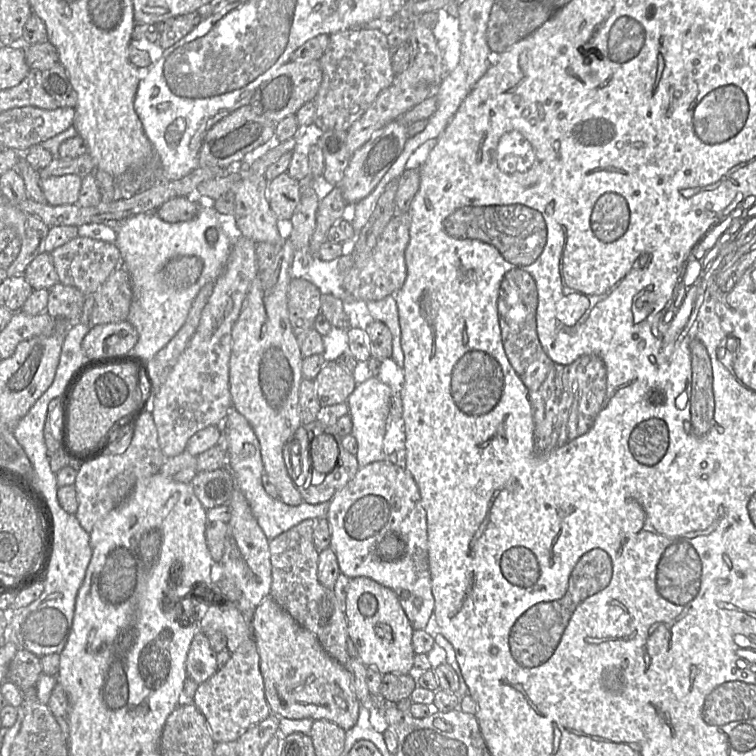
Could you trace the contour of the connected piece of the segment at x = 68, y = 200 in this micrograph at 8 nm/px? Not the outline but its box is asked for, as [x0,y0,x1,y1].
[42,174,82,205]

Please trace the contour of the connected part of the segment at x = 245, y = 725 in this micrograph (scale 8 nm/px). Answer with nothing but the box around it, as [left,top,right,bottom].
[192,637,272,743]

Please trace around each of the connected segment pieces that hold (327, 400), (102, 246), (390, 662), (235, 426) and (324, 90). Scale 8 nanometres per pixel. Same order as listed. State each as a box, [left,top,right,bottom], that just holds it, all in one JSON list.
[[314,361,357,407],[51,236,122,295],[345,577,415,675],[217,406,329,541],[312,29,395,132]]

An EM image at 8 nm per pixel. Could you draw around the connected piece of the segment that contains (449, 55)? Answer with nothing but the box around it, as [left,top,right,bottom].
[432,9,462,72]

